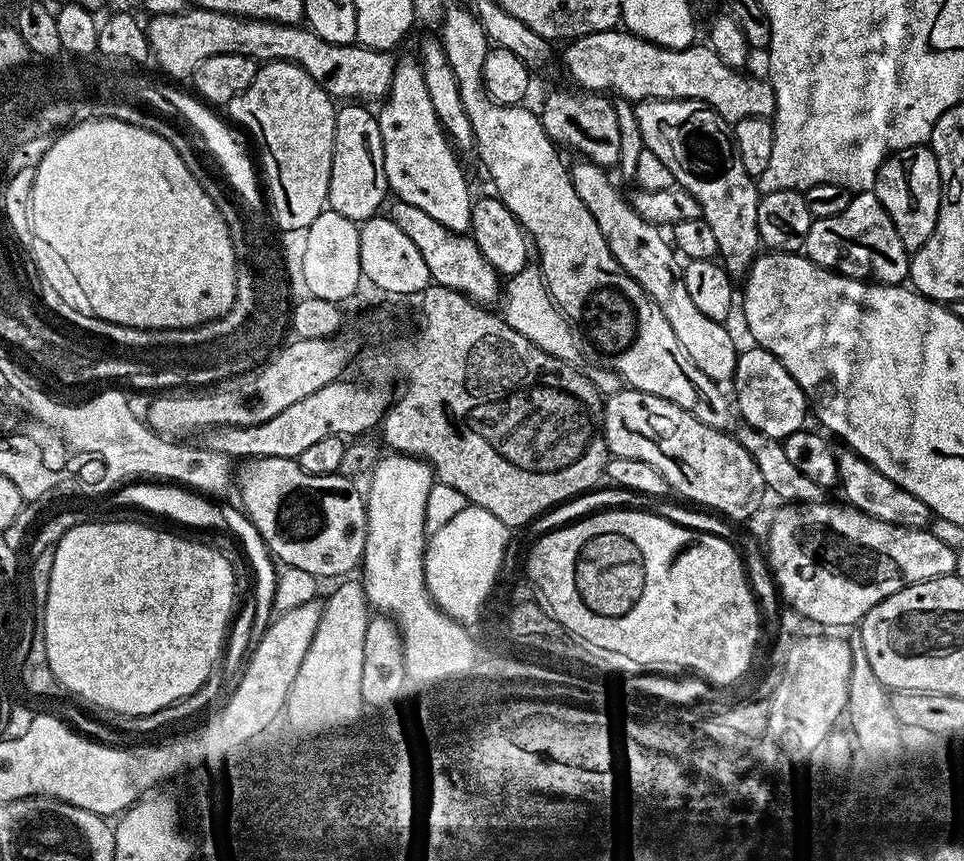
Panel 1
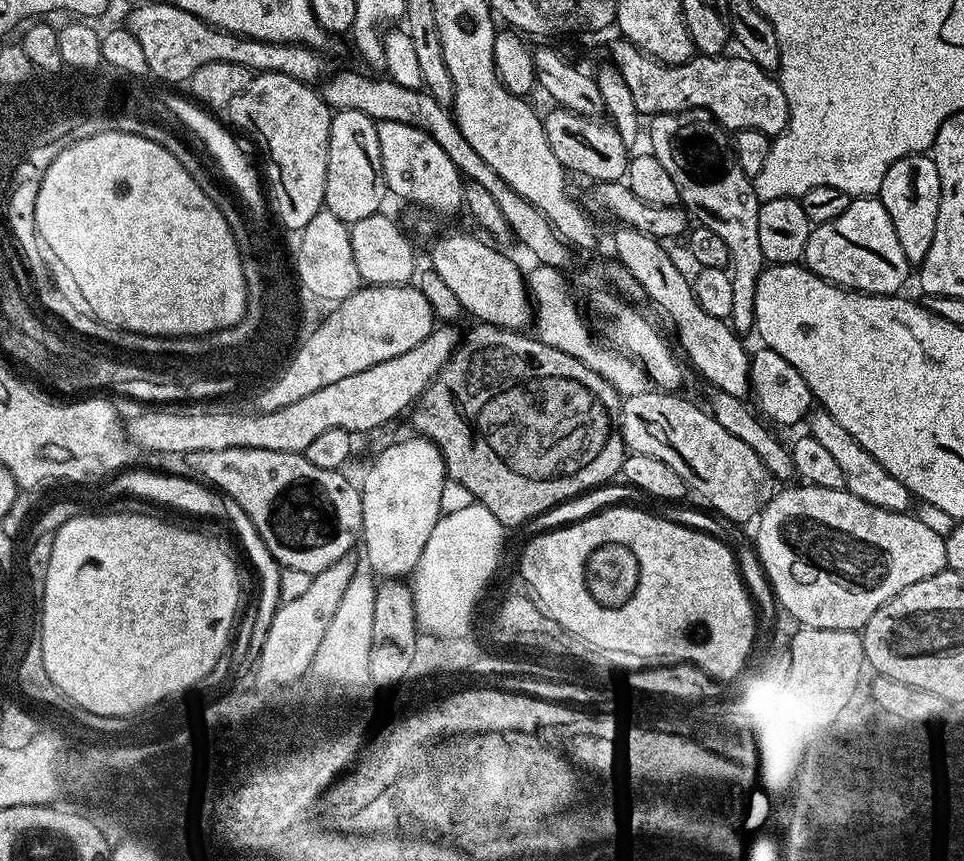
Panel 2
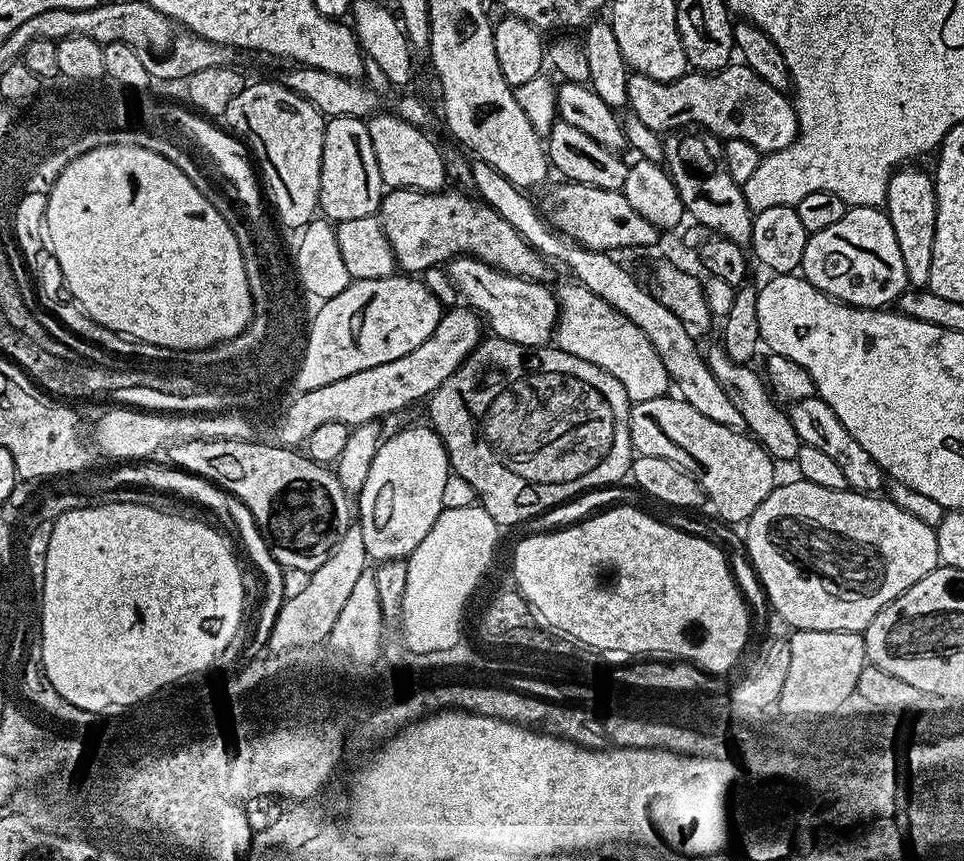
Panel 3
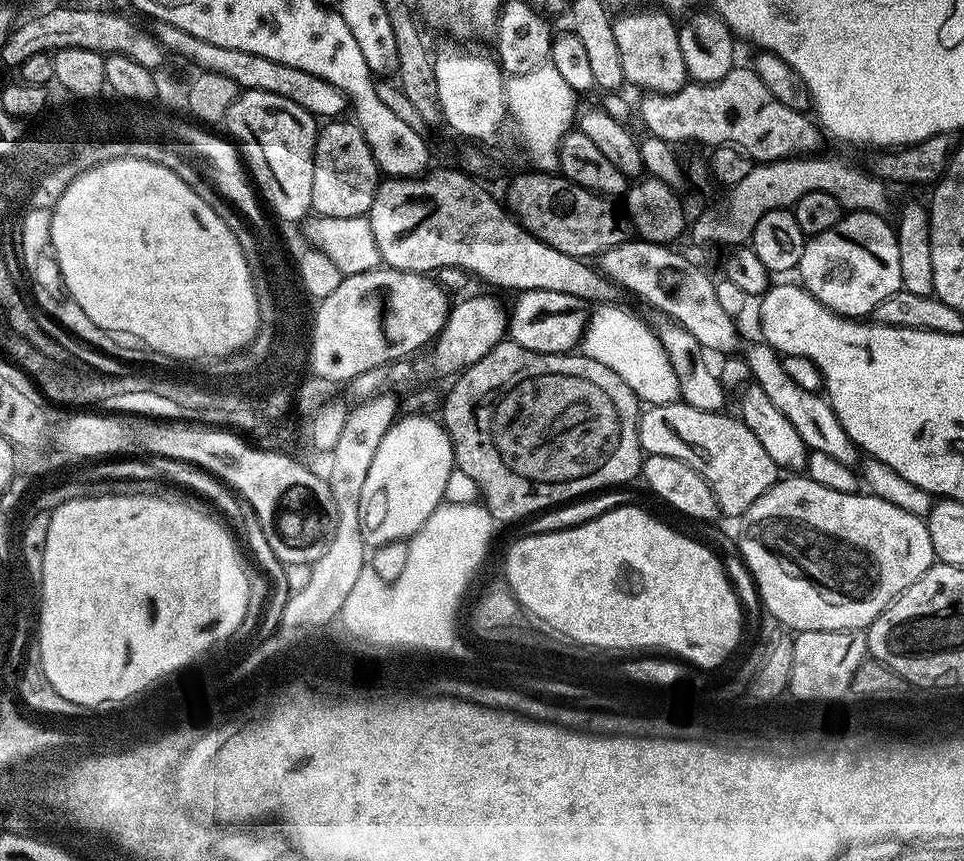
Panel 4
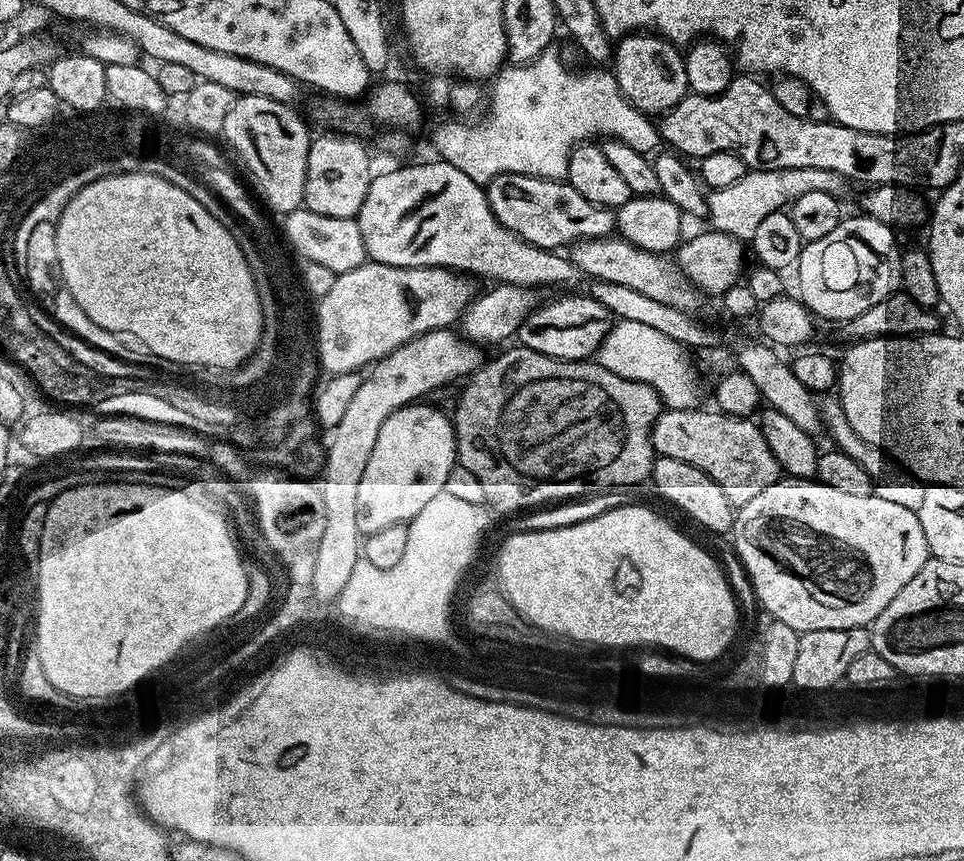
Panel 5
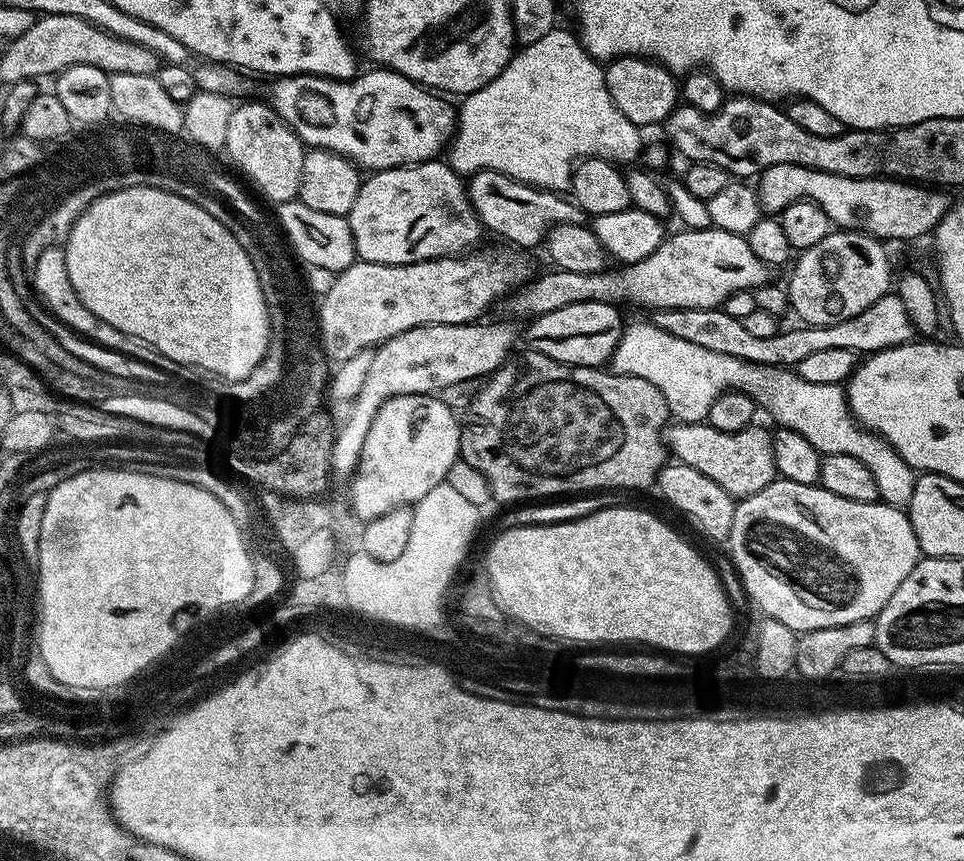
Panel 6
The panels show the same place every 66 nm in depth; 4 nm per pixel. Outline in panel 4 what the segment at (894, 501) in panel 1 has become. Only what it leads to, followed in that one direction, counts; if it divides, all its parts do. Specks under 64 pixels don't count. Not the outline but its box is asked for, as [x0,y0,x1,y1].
[742,342,861,468]

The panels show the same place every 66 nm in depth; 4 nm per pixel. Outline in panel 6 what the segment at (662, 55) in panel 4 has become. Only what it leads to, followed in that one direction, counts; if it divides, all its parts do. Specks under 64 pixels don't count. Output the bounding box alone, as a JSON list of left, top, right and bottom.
[604,56,678,130]

